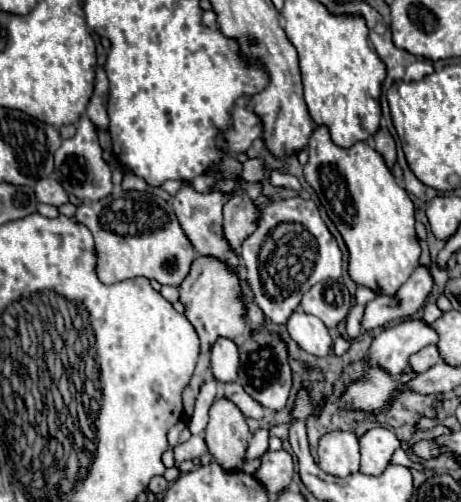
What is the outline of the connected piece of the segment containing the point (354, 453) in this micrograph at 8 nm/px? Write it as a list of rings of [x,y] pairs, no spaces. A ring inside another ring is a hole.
[[[333,431],[319,441],[319,467],[335,477],[359,471],[359,437],[355,433]]]

